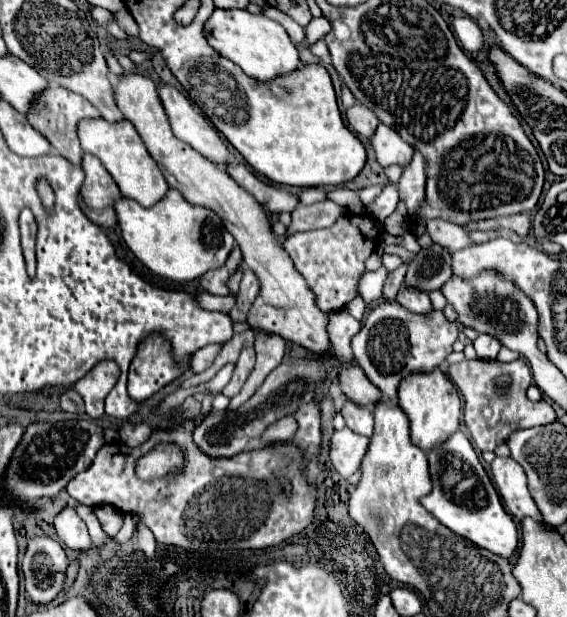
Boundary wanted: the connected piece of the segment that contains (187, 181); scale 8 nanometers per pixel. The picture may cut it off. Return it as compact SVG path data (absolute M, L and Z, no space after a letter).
M122 73L114 83L114 101L124 117L136 127L168 185L178 189L186 197L186 201L214 209L214 213L222 217L224 227L234 235L238 247L242 249L246 267L250 267L260 281L260 295L248 311L248 325L278 333L280 337L298 343L312 353L328 353L328 315L314 305L314 293L310 293L304 277L294 269L282 243L278 243L276 235L270 231L270 221L258 201L254 201L250 193L238 187L236 181L232 181L222 169L218 169L218 165L174 137L162 103L158 101L156 85L152 79L138 73Z

